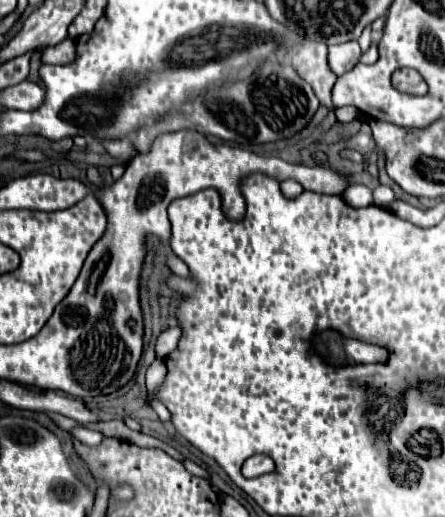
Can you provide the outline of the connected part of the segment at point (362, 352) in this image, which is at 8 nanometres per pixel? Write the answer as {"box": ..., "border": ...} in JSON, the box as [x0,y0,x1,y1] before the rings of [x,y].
{"box":[344,339,388,363],"border":[[[344,339],[346,353],[356,361],[356,363],[386,363],[388,361],[388,351],[380,345],[370,345],[354,339]]]}

